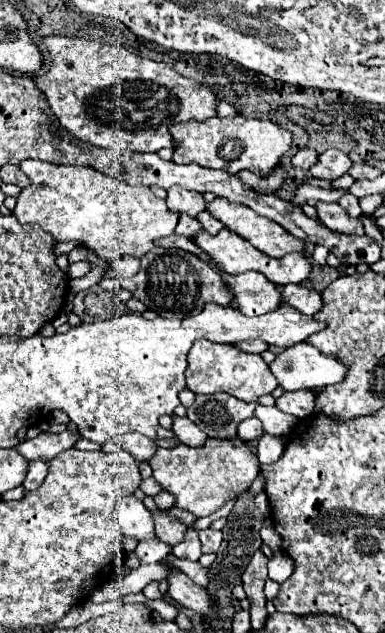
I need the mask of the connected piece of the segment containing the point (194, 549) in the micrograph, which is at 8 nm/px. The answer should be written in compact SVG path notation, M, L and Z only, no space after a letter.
M187 527L185 539L173 547L173 555L177 555L179 559L189 559L189 561L197 561L203 553L201 553L201 543L199 543L199 531L193 527Z

